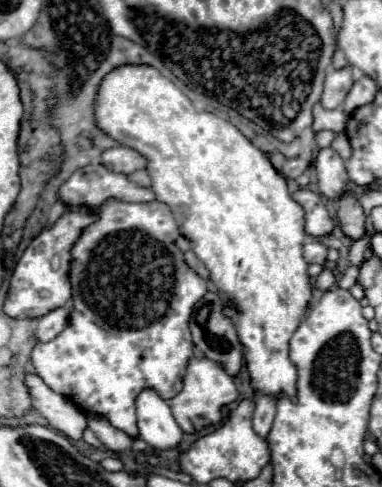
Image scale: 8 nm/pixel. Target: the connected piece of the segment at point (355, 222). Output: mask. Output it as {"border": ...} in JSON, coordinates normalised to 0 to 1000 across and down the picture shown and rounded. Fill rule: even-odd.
{"border":[[[903,390],[898,402],[882,411],[882,452],[893,472],[914,489],[945,489],[955,476],[955,435],[929,402],[929,394]]]}

